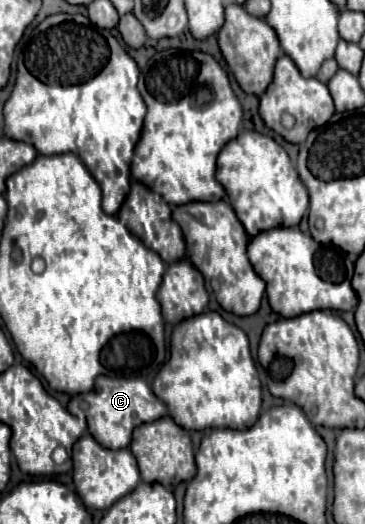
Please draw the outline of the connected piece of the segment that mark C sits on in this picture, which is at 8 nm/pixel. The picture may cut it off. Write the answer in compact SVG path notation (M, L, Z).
M101 375L97 379L95 389L75 395L71 398L67 408L73 415L78 415L78 407L85 409L85 419L87 419L87 429L105 449L123 449L131 441L131 433L137 425L157 421L167 413L167 407L161 399L155 397L151 387L143 379L115 379Z

